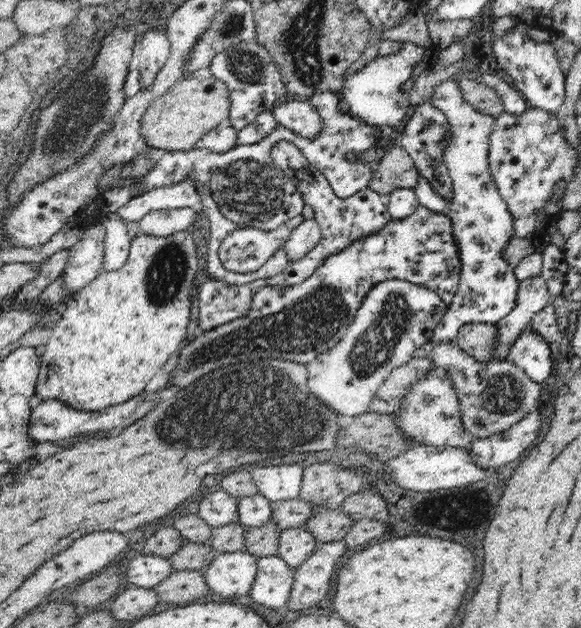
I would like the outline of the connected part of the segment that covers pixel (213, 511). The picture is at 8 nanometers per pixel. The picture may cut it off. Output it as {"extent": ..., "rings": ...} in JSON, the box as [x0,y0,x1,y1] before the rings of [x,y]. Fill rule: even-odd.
{"extent":[197,489,238,527],"rings":[[[220,489],[206,496],[197,511],[200,518],[210,527],[221,527],[236,522],[238,498]]]}

